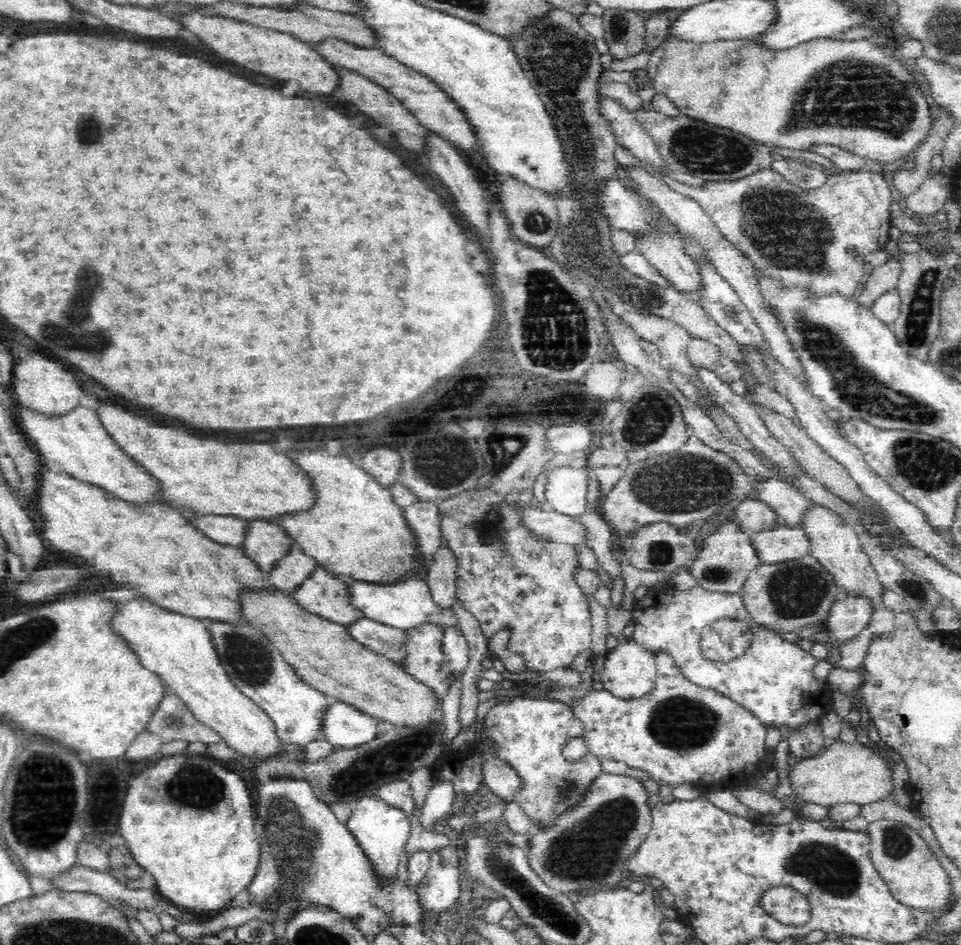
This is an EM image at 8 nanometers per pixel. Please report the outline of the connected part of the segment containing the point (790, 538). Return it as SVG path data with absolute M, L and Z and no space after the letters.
M775 526L751 535L752 546L764 564L778 564L811 554L811 542L802 527Z

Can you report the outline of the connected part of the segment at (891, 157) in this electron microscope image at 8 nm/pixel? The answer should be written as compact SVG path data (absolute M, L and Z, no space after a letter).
M669 34L662 44L658 46L658 52L664 52L664 58L658 64L658 70L652 78L653 88L657 93L665 94L674 103L674 106L685 116L719 128L732 130L740 135L744 134L751 142L764 144L768 148L784 148L784 150L798 150L798 152L814 152L818 146L836 146L841 150L864 156L872 161L880 169L897 166L905 159L910 158L915 149L921 145L930 133L932 124L932 112L930 104L920 91L920 86L914 77L914 70L906 68L898 58L888 56L895 54L884 50L882 46L874 44L867 39L860 40L832 40L831 37L815 38L798 43L796 46L785 49L773 49L766 46L756 38L740 40L716 40L716 42L690 42L682 40L678 35Z

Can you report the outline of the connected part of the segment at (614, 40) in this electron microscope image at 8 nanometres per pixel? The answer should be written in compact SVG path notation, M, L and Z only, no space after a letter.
M605 8L603 12L605 40L610 54L626 58L643 51L646 36L646 21L635 10Z

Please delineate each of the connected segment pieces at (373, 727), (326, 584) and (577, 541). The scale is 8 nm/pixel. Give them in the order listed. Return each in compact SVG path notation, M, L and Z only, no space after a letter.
M334 702L334 704L329 704L328 712L326 712L324 733L326 734L326 740L336 746L336 748L351 749L363 746L379 736L378 719L361 713L357 708L349 704Z
M322 566L315 568L314 572L302 582L292 597L303 610L322 619L342 624L344 627L350 627L358 620L365 618L362 610L353 604L350 589L348 588L348 580L335 576Z
M537 504L527 508L522 523L541 537L557 543L580 546L588 540L586 524L554 510L544 511Z

